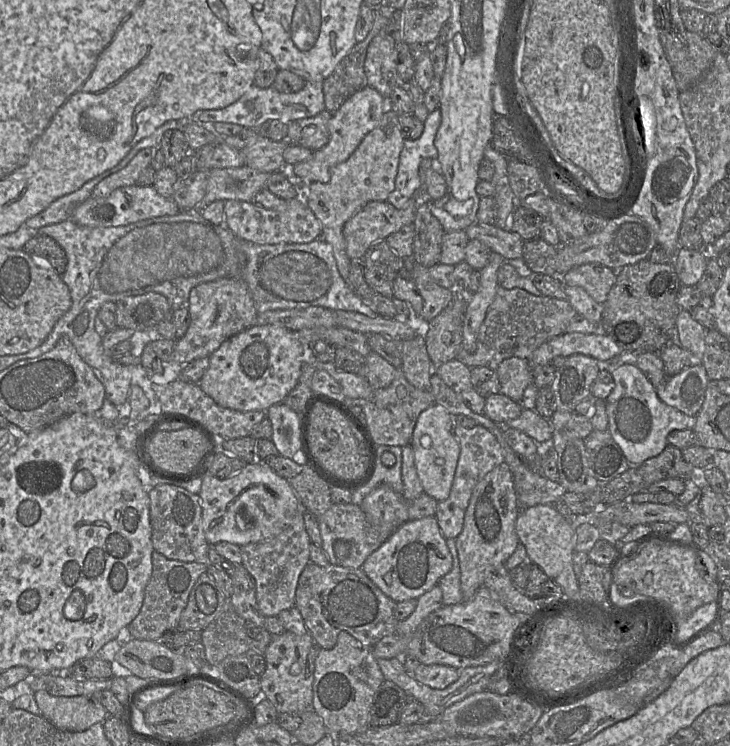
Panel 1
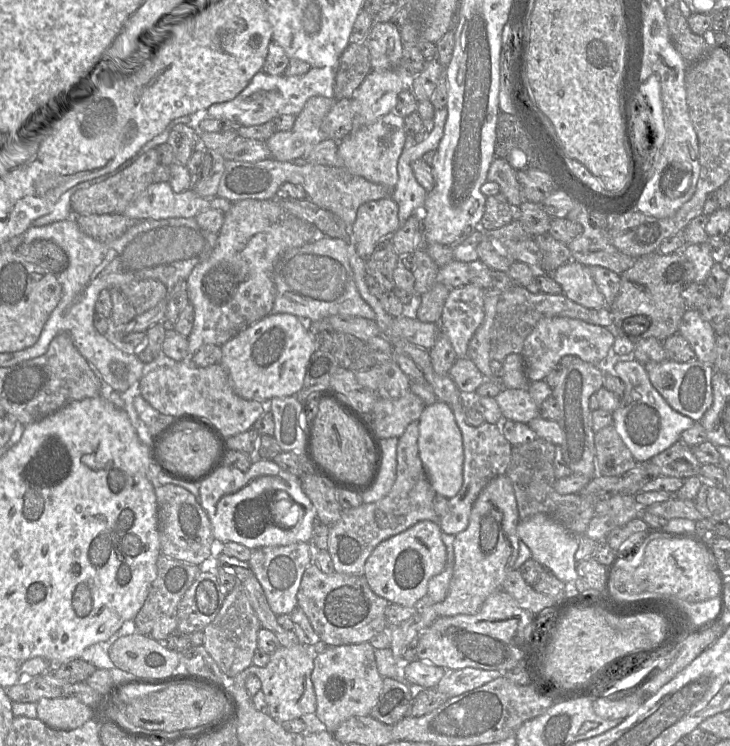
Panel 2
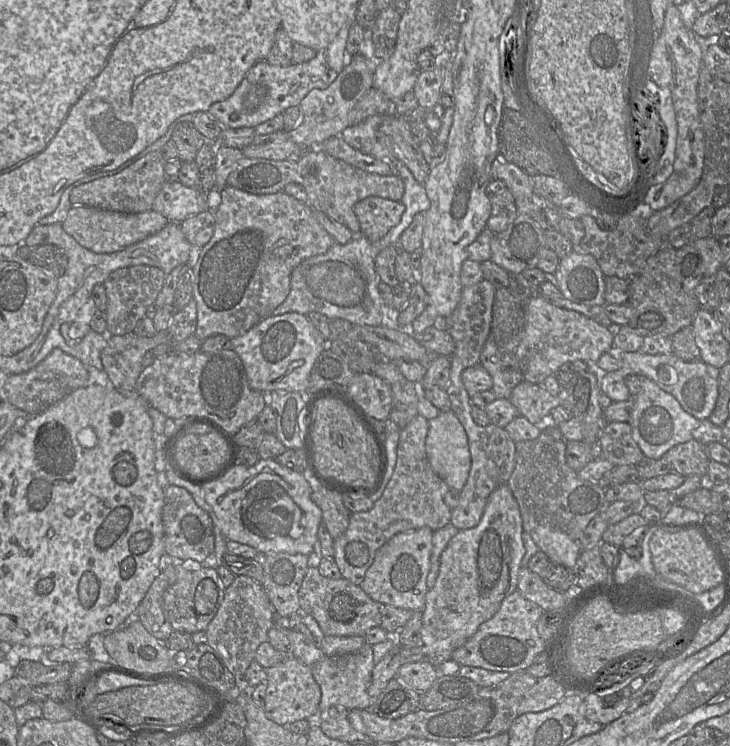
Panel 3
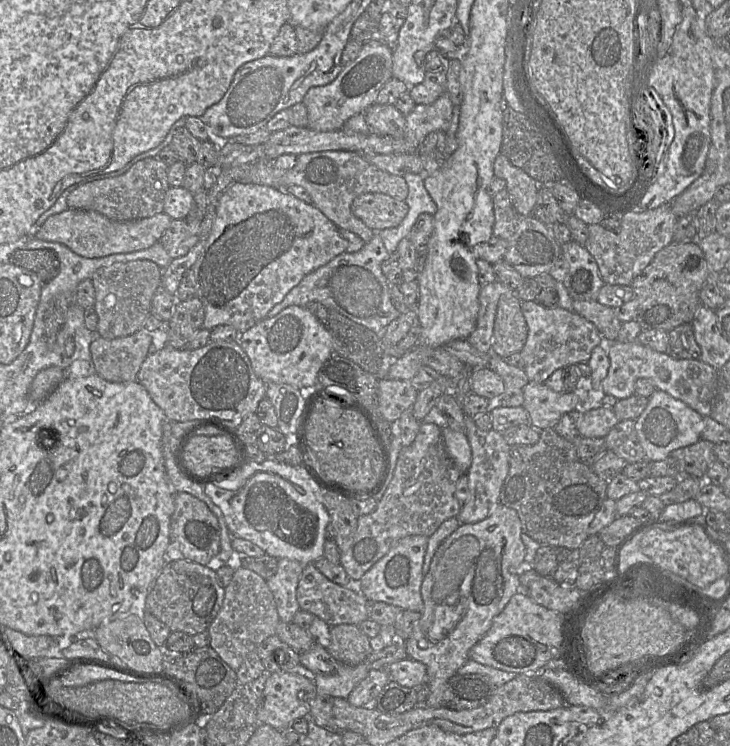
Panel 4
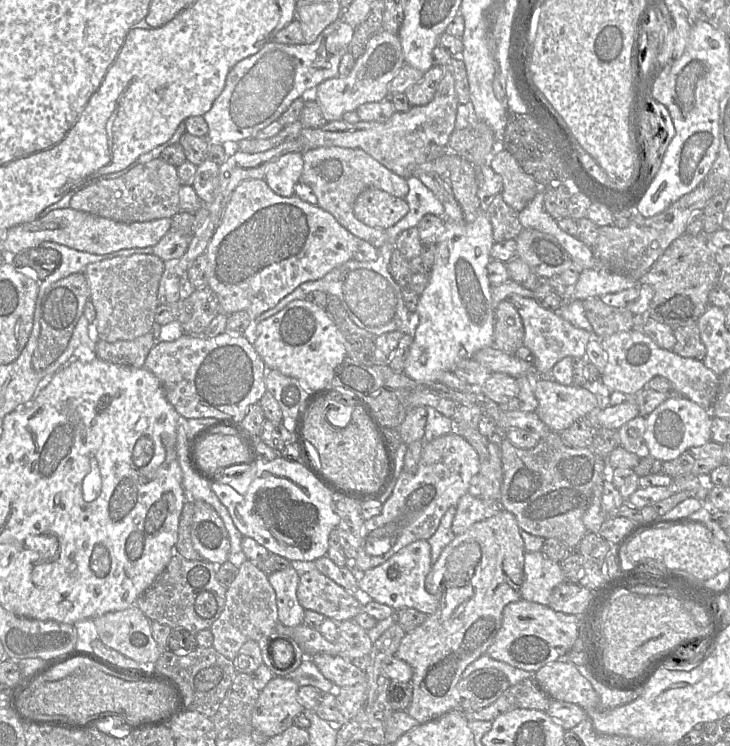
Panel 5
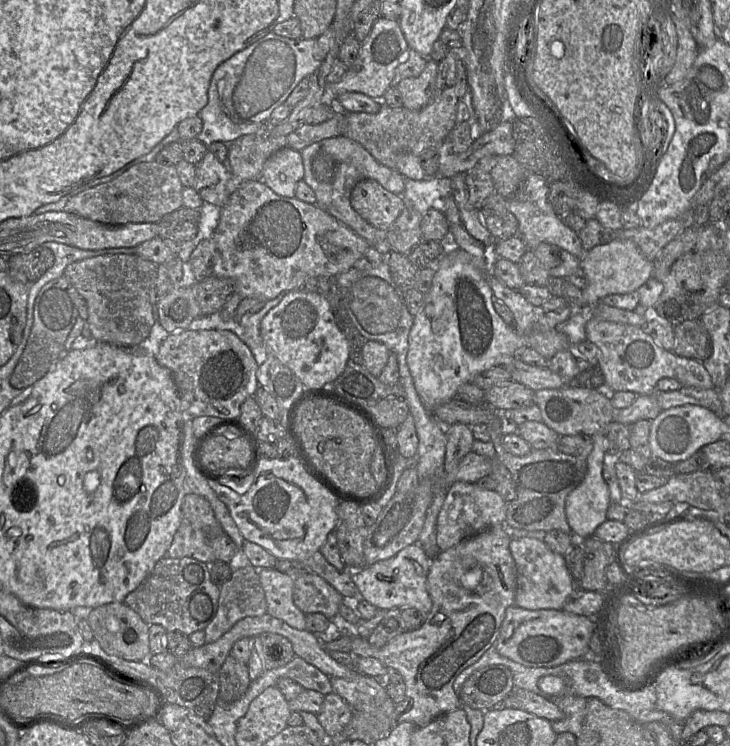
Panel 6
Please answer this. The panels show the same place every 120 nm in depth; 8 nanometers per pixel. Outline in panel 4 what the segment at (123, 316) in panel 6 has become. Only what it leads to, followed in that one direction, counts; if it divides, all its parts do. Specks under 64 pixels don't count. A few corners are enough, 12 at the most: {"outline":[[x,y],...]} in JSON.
{"outline":[[155,262],[93,273],[100,337],[144,329],[162,282]]}

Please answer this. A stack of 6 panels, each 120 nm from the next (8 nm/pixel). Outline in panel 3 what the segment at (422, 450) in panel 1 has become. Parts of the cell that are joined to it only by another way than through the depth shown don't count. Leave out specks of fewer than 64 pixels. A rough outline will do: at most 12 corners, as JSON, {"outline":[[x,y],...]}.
{"outline":[[452,411],[428,422],[431,468],[461,491],[471,467],[466,432]]}

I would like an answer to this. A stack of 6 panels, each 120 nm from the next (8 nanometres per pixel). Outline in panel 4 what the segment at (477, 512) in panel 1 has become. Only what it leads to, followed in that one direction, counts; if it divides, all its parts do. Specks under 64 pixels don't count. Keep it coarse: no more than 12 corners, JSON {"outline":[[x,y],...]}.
{"outline":[[498,503],[437,548],[404,643],[420,706],[521,589],[517,512]]}

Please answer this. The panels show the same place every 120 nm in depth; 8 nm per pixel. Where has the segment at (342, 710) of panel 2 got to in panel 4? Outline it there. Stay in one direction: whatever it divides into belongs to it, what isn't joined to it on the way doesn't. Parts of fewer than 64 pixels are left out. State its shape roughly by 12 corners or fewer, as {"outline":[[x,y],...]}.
{"outline":[[363,663],[312,675],[317,695],[347,700],[367,677]]}

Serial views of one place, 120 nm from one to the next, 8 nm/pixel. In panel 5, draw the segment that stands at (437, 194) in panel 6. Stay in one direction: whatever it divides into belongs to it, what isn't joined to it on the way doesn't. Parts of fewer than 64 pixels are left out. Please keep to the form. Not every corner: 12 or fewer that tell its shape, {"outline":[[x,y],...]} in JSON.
{"outline":[[417,176],[407,178],[404,198],[409,212],[387,228],[395,247],[404,230],[417,227],[423,216],[445,219],[443,203]]}

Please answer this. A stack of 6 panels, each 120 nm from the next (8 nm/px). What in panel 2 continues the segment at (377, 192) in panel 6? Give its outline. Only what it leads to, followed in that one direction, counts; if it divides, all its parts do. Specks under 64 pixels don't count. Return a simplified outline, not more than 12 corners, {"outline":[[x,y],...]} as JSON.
{"outline":[[392,197],[358,208],[347,239],[362,259],[399,229]]}

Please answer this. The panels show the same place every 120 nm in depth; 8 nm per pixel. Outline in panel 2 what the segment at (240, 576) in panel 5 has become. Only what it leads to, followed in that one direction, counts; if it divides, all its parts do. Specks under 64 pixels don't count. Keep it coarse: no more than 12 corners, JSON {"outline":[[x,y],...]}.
{"outline":[[241,583],[204,628],[203,646],[234,678],[253,665],[259,619]]}

